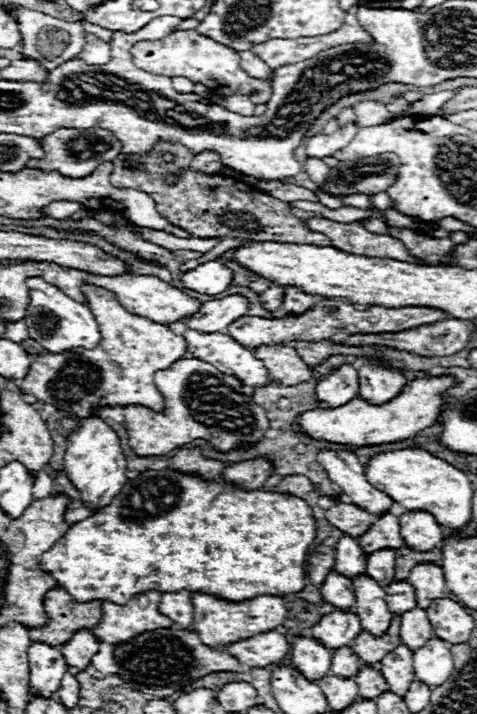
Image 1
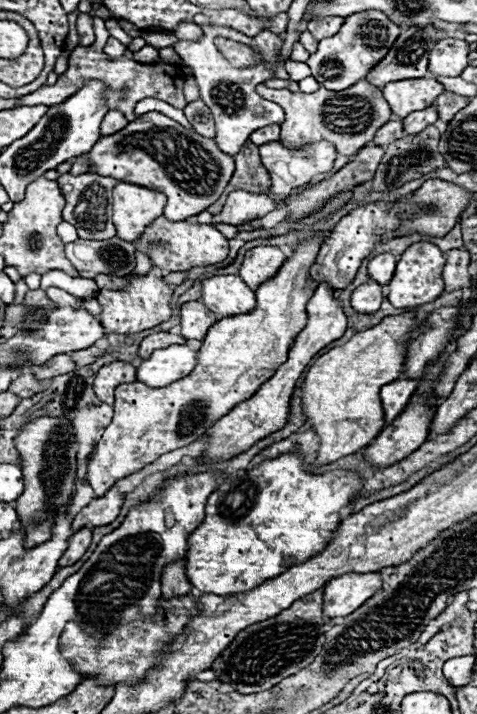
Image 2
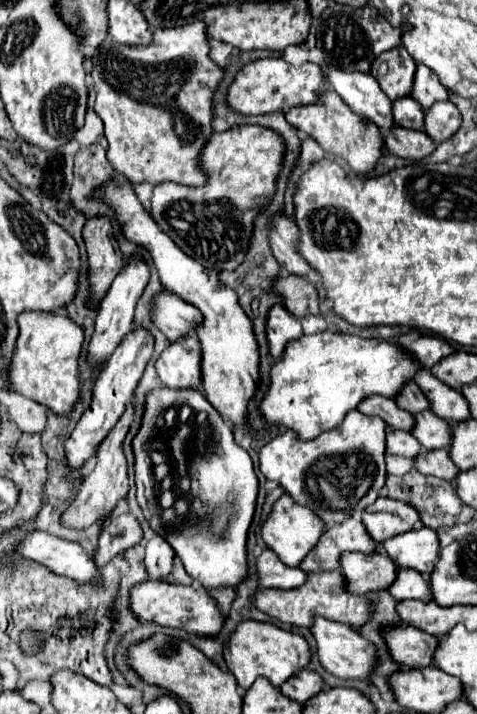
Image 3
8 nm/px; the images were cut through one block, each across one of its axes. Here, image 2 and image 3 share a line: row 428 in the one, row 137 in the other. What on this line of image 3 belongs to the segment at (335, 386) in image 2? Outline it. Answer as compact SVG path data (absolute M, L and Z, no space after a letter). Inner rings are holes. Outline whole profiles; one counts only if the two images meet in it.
M334 90L322 92L316 104L290 108L286 112L286 120L294 128L304 130L308 136L312 136L328 154L336 154L336 156L344 158L356 174L370 172L374 168L374 164L378 162L378 158L382 156L384 142L382 142L382 132L378 130L378 126L374 126L374 122L354 114L342 102L342 98L338 98L338 94L334 94Z

